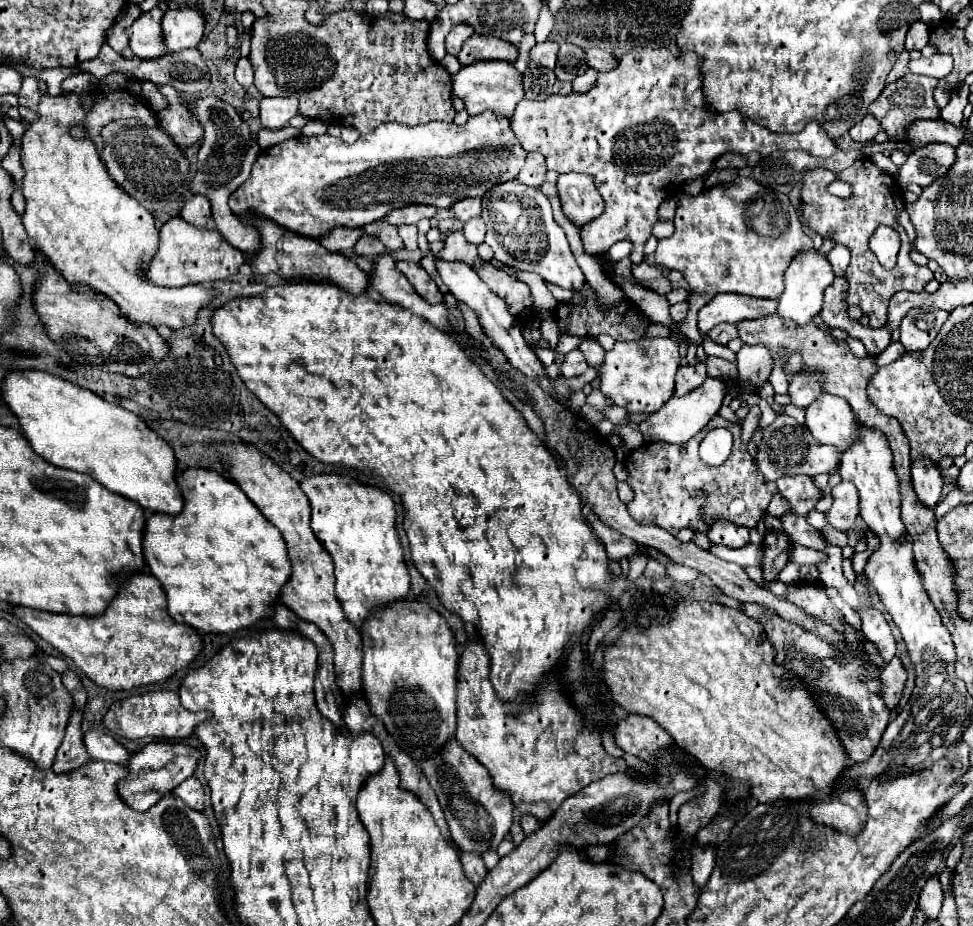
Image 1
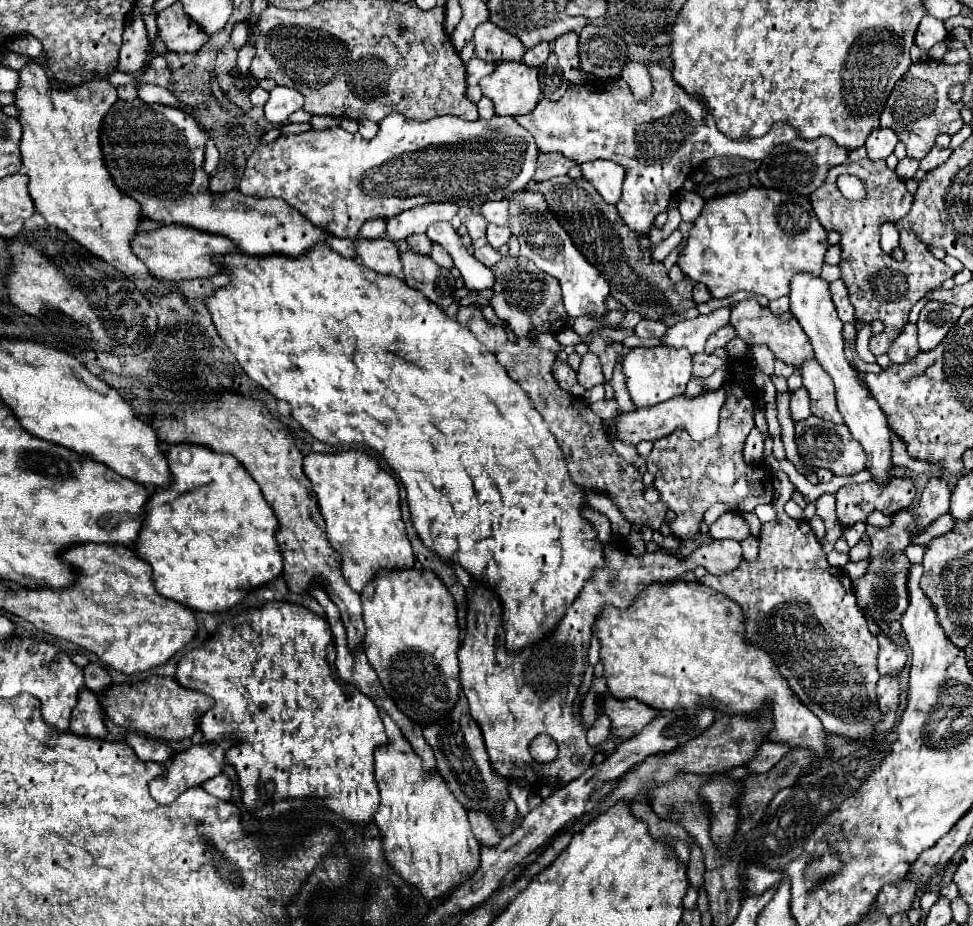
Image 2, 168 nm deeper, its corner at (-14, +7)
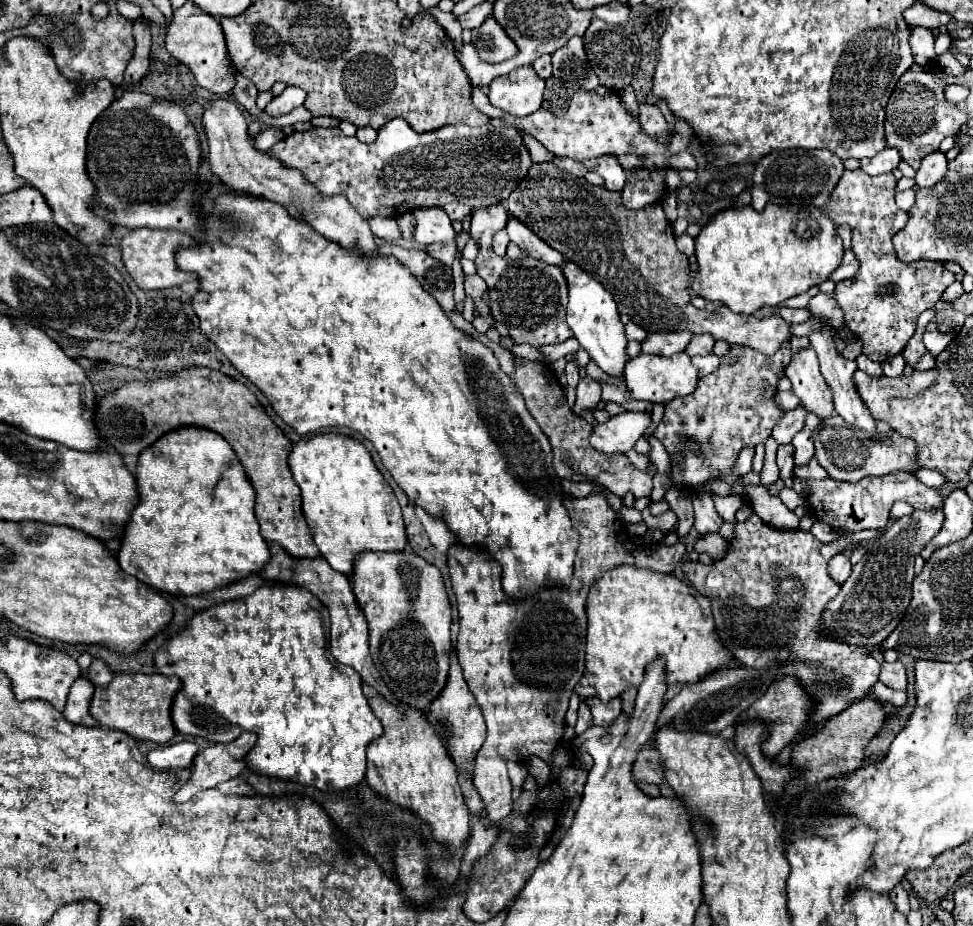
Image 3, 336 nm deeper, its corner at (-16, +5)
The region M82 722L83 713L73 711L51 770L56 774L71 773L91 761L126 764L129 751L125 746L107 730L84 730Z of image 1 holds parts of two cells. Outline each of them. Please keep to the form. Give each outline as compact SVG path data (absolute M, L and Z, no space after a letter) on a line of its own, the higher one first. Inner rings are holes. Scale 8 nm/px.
M73 711L68 726L66 726L63 742L60 743L57 751L54 765L51 767L56 774L71 773L91 762L84 746L82 722L83 713Z
M84 730L83 741L91 761L115 762L118 765L125 765L128 761L129 751L107 730Z

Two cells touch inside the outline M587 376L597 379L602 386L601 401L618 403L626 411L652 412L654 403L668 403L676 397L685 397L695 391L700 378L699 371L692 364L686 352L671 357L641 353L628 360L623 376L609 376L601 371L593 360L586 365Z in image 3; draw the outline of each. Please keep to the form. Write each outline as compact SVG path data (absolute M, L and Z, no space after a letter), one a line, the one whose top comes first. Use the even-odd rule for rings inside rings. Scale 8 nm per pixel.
M640 352L640 355L628 360L623 373L630 396L641 401L651 401L652 404L665 404L676 397L690 395L695 391L699 378L699 371L686 352L676 353L671 357Z
M593 360L586 365L587 376L597 379L602 386L601 401L618 403L626 411L652 412L651 401L641 401L630 396L623 376L609 376Z

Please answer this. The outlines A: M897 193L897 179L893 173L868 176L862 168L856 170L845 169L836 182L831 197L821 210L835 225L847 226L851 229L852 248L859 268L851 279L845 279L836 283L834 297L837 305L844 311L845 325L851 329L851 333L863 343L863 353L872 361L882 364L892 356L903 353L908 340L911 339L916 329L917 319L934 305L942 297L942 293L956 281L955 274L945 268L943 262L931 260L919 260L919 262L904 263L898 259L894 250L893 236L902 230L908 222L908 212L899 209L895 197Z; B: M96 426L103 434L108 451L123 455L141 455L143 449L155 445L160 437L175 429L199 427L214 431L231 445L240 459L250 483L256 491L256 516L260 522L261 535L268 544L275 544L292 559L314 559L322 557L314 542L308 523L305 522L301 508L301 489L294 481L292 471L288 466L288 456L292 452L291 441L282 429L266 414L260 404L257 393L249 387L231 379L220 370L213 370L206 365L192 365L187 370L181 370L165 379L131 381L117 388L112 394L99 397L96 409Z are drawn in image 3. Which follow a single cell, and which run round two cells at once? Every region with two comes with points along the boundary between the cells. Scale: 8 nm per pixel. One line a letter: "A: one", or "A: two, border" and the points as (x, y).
A: one
B: one

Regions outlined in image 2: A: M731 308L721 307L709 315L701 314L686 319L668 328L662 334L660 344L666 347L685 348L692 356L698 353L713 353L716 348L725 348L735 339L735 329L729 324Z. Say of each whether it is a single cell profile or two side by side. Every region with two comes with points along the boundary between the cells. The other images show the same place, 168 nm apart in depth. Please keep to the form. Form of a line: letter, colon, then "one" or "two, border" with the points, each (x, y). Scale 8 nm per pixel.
A: two, border (728, 324), (717, 328), (706, 339), (704, 351)

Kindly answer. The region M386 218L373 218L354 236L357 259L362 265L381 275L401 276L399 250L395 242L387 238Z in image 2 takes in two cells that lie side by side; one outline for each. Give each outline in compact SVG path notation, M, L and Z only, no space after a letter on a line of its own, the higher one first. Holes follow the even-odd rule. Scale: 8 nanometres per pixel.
M373 218L370 222L366 222L365 226L361 227L359 236L366 236L369 239L377 239L386 237L386 218Z
M354 236L357 259L362 265L381 275L401 276L399 250L395 242L387 237L369 239L366 236Z

